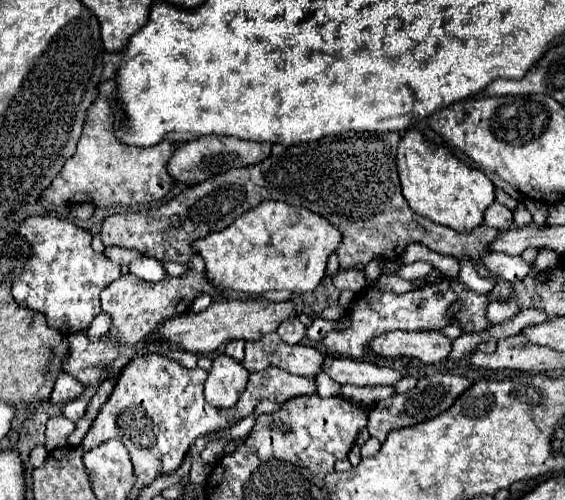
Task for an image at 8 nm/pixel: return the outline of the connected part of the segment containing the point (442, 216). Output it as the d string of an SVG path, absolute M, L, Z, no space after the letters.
M408 131L398 143L398 175L410 209L454 231L476 229L484 219L486 207L494 203L494 185L480 169L468 167L444 145L434 147L418 131Z

